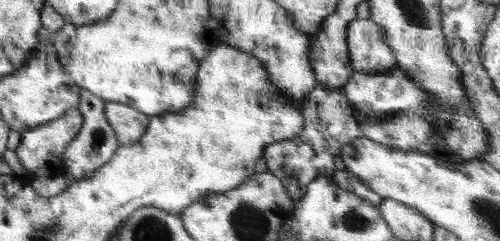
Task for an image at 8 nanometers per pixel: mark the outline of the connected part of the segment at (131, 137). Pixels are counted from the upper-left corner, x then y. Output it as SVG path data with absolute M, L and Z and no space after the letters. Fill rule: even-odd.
M108 103L105 114L113 130L117 132L117 138L122 146L136 143L146 133L146 127L150 121L149 116L124 103Z

